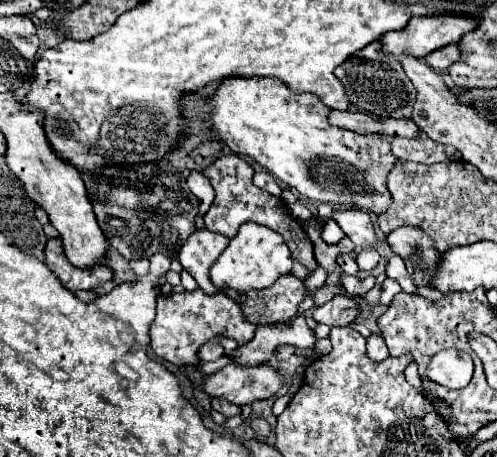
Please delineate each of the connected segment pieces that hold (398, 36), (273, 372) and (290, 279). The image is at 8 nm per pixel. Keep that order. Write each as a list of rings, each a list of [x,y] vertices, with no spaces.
[[[441,15],[441,17],[413,17],[405,29],[385,33],[381,37],[383,53],[393,55],[395,59],[401,59],[403,53],[411,53],[417,59],[423,59],[425,55],[433,53],[435,49],[441,49],[449,43],[457,43],[465,33],[473,31],[479,25],[479,17],[457,17],[457,15]]]
[[[233,363],[213,375],[203,377],[201,385],[211,399],[225,399],[235,405],[273,397],[273,393],[277,393],[281,387],[283,375],[277,369],[269,365],[239,367]]]
[[[287,273],[269,289],[243,293],[243,315],[255,325],[287,321],[297,313],[297,305],[303,301],[303,289],[303,281]]]

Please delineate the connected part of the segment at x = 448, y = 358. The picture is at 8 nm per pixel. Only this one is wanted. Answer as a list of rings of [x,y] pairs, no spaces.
[[[445,349],[431,357],[425,375],[447,389],[461,389],[467,387],[473,377],[473,359],[469,353]]]

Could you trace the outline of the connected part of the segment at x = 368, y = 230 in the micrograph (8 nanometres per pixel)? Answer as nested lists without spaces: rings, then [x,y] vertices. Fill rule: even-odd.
[[[343,209],[343,211],[333,211],[331,219],[345,231],[345,235],[359,247],[377,247],[381,241],[375,237],[373,223],[365,211],[359,209]]]

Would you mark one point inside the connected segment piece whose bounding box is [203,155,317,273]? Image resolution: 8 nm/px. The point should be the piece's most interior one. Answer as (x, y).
(237, 200)

